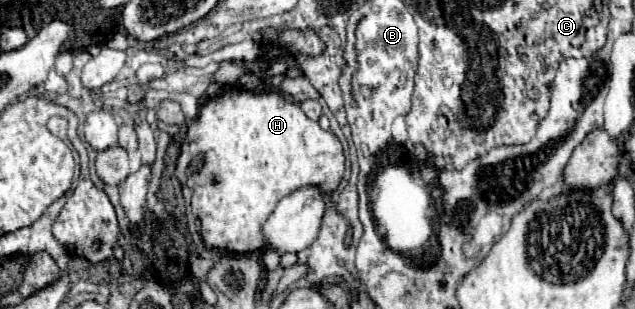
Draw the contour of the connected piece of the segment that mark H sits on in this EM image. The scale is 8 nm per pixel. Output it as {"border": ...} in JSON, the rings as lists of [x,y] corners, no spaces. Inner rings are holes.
{"border":[[[229,86],[223,94],[201,104],[197,116],[189,124],[185,142],[197,142],[199,152],[205,156],[203,168],[185,180],[185,184],[193,190],[191,212],[201,222],[199,234],[207,248],[233,254],[251,254],[263,248],[265,240],[261,234],[261,224],[269,218],[283,196],[305,186],[319,186],[327,196],[337,188],[345,172],[343,148],[337,136],[323,130],[319,124],[313,124],[301,108],[289,98],[283,98],[281,92],[253,94],[249,90]]]}

